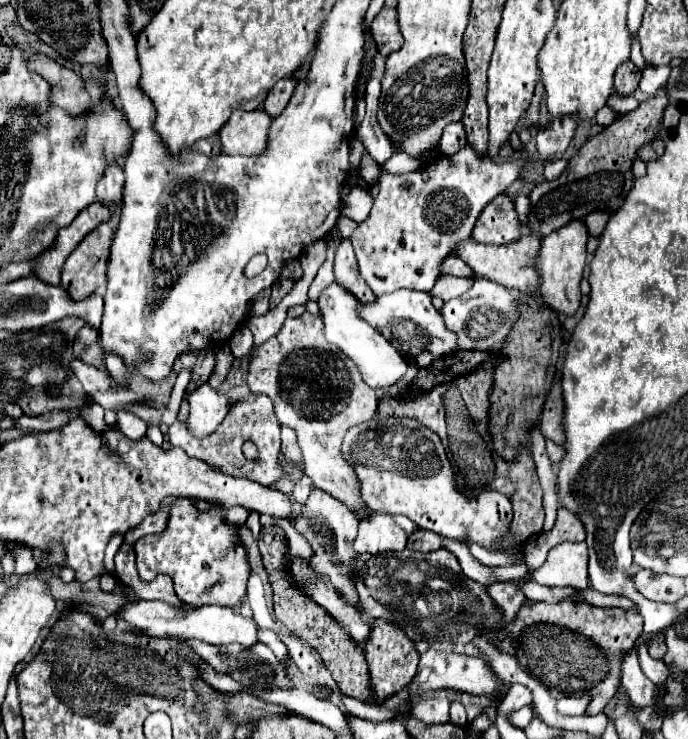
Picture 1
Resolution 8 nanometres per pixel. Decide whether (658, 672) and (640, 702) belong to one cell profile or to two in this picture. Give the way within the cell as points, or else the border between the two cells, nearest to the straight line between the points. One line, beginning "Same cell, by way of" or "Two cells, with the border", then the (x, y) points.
Two cells, with the border (648, 645), (640, 647), (638, 659), (643, 672), (648, 676), (648, 679), (654, 682), (656, 687)

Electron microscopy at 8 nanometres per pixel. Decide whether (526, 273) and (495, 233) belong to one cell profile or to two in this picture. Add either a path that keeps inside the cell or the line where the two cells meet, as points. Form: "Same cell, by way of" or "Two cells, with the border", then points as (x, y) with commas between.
Two cells, with the border (472, 239), (481, 244), (503, 245), (516, 242), (522, 236)

